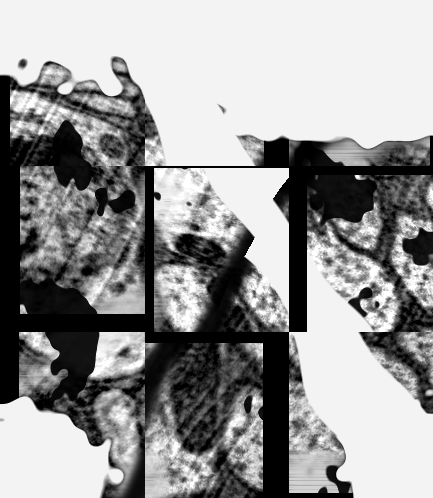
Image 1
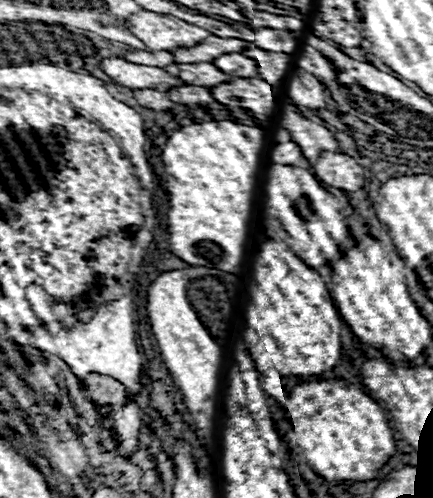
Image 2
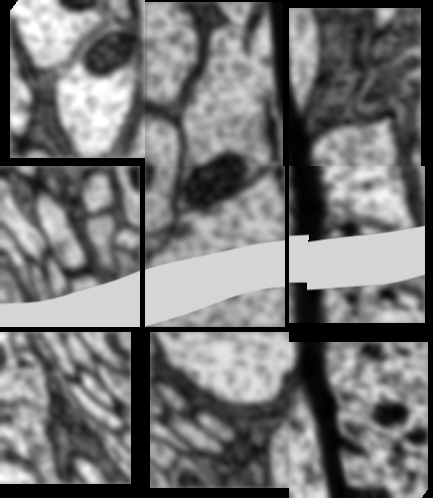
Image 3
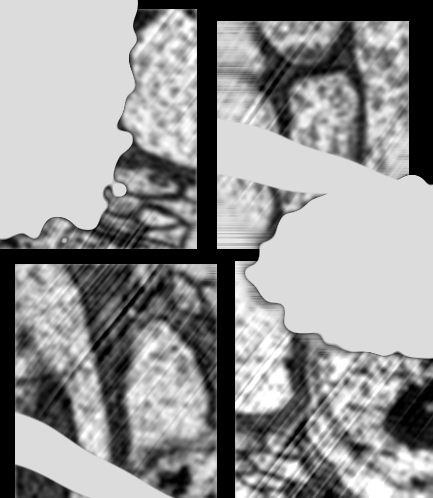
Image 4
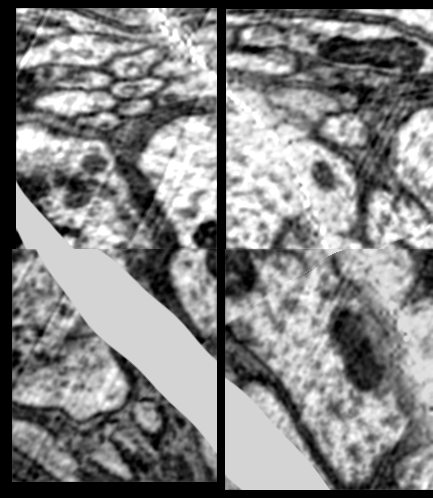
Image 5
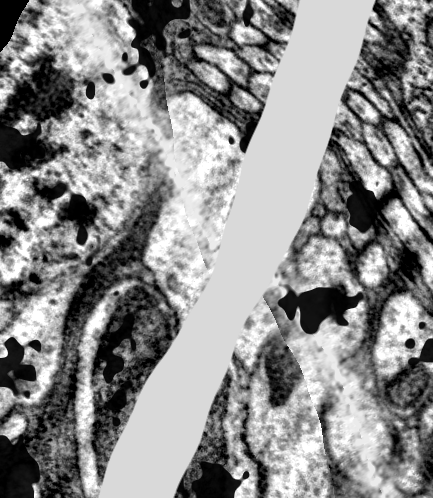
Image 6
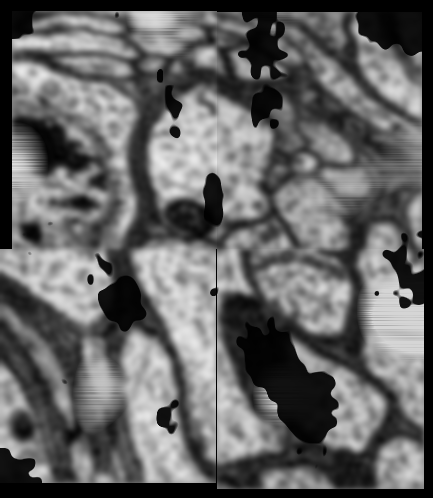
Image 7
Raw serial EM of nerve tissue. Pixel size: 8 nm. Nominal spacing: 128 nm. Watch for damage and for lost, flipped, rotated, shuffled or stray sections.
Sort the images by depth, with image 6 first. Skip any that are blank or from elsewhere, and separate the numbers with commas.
6, 3, 4, 2, 5, 1, 7

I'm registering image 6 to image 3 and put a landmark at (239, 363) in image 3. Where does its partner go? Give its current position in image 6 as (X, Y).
(187, 126)

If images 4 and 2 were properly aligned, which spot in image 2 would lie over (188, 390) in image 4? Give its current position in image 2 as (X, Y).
(81, 398)

